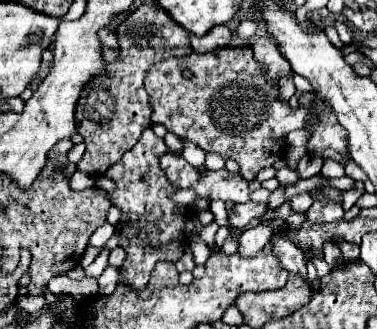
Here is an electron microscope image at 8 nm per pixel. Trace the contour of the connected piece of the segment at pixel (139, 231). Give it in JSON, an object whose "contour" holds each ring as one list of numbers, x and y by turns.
{"contour":[[147,128,141,140,127,154,123,154,123,158,117,164,111,166,107,172,103,172,103,176,107,176,117,184,115,192,109,192,107,196,109,202,121,210,119,248,127,252,127,258,119,268,121,284,125,284,135,292,147,288,149,274,159,260,177,262,185,252,183,248,183,242,187,238,185,220,191,216,191,210,189,206,171,200,171,196,179,188,165,178,165,172,159,166,159,158,167,152,169,148,165,146,165,142,157,138,151,128]]}

